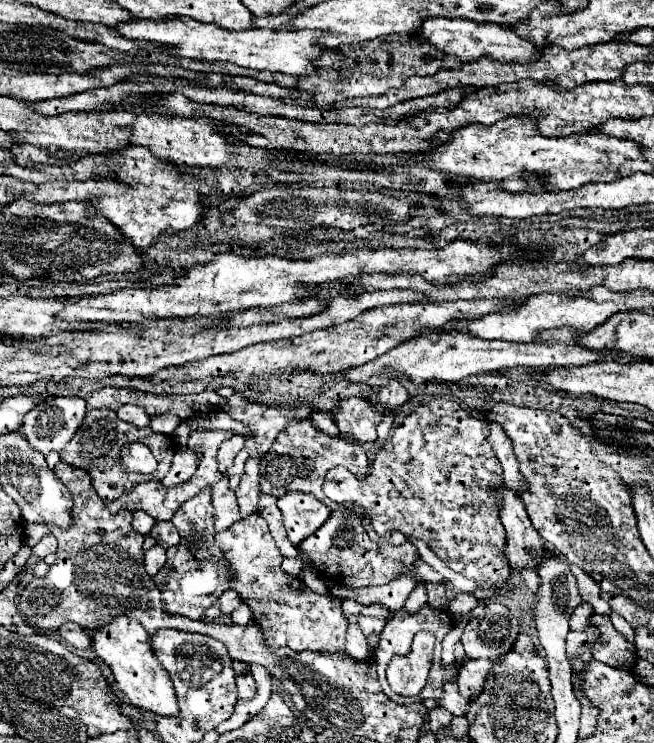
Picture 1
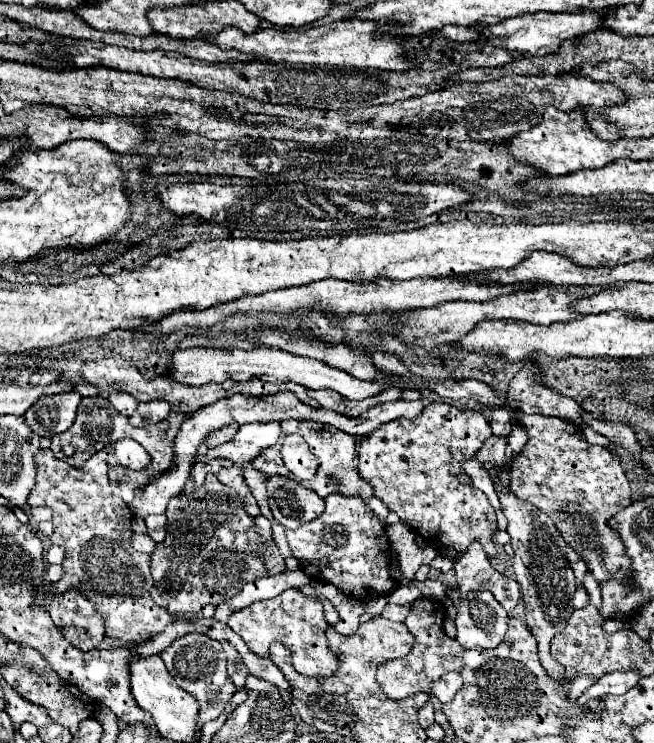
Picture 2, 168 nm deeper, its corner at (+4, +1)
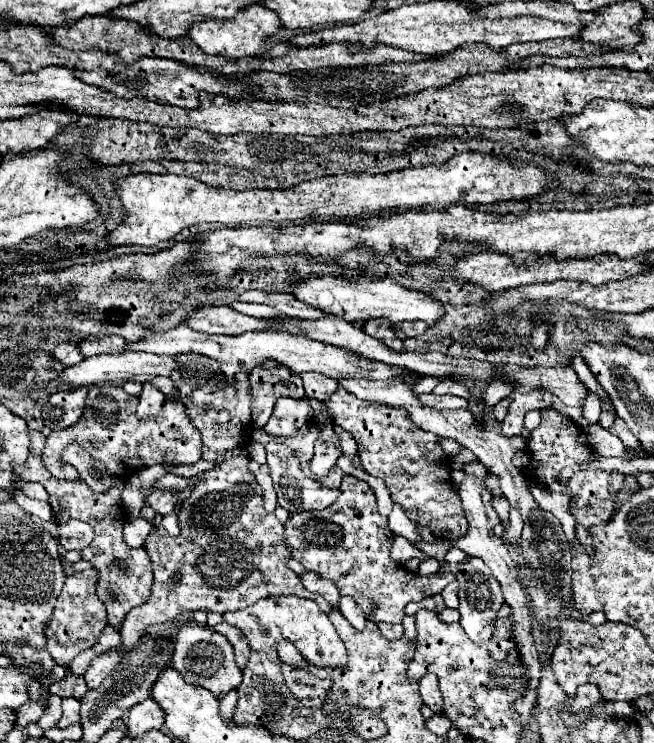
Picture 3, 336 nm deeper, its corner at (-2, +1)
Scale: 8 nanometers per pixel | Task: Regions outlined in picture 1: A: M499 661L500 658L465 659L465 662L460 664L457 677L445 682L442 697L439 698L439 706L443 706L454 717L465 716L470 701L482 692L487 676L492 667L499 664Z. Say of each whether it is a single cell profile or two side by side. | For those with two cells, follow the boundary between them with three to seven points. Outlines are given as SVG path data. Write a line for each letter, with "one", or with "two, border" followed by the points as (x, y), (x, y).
A: two, border (457, 677), (458, 690), (464, 698), (470, 700)

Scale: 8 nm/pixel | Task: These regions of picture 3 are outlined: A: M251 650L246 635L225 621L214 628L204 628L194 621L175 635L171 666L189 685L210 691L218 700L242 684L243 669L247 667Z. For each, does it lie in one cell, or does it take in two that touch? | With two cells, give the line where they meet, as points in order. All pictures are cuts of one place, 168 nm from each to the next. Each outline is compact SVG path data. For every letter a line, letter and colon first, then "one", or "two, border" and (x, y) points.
A: two, border (213, 629), (217, 630), (230, 643), (234, 660), (242, 670)

